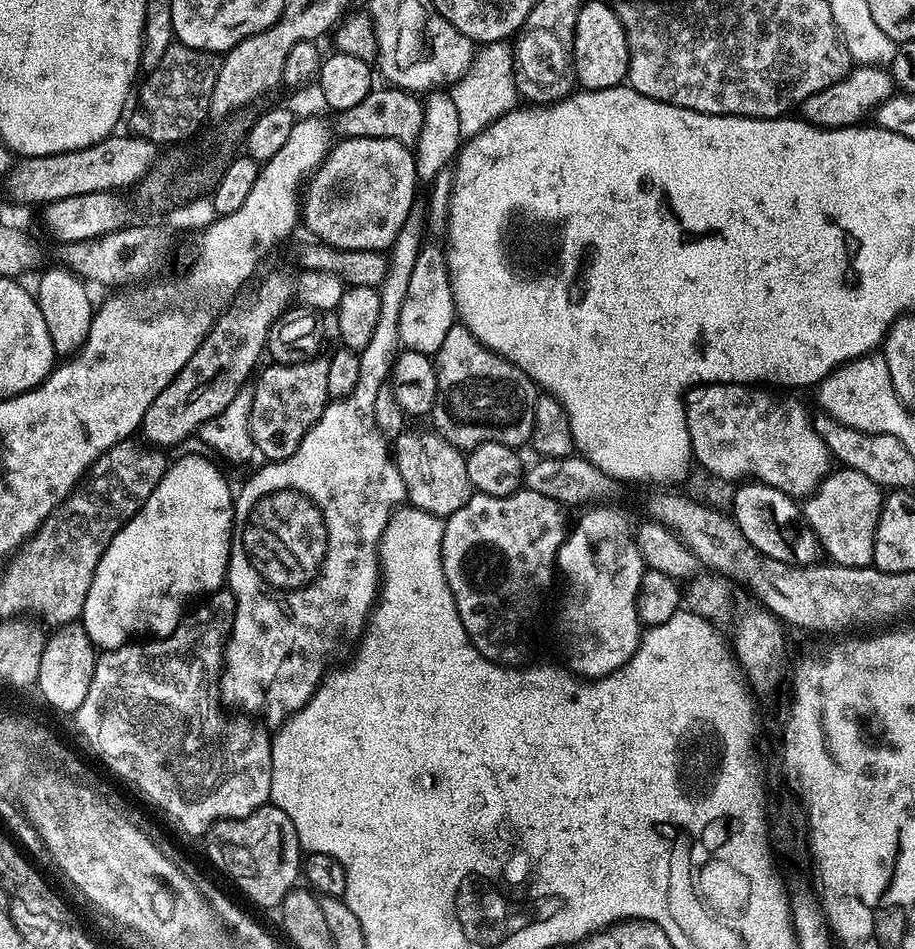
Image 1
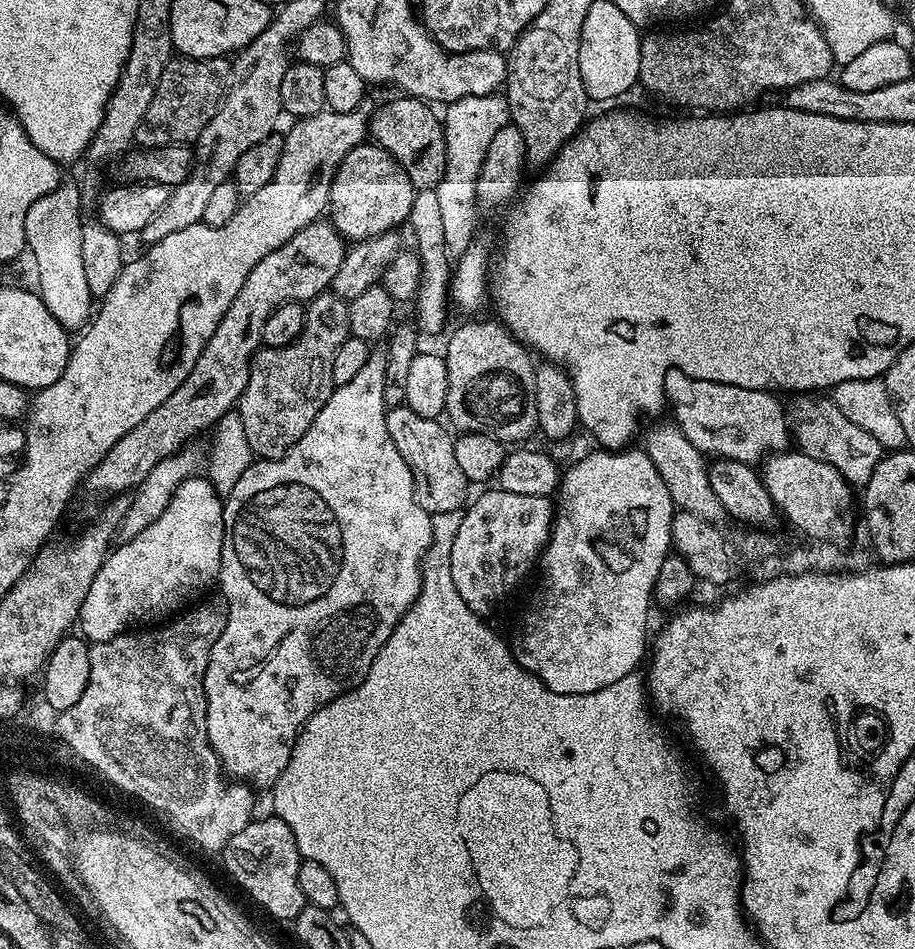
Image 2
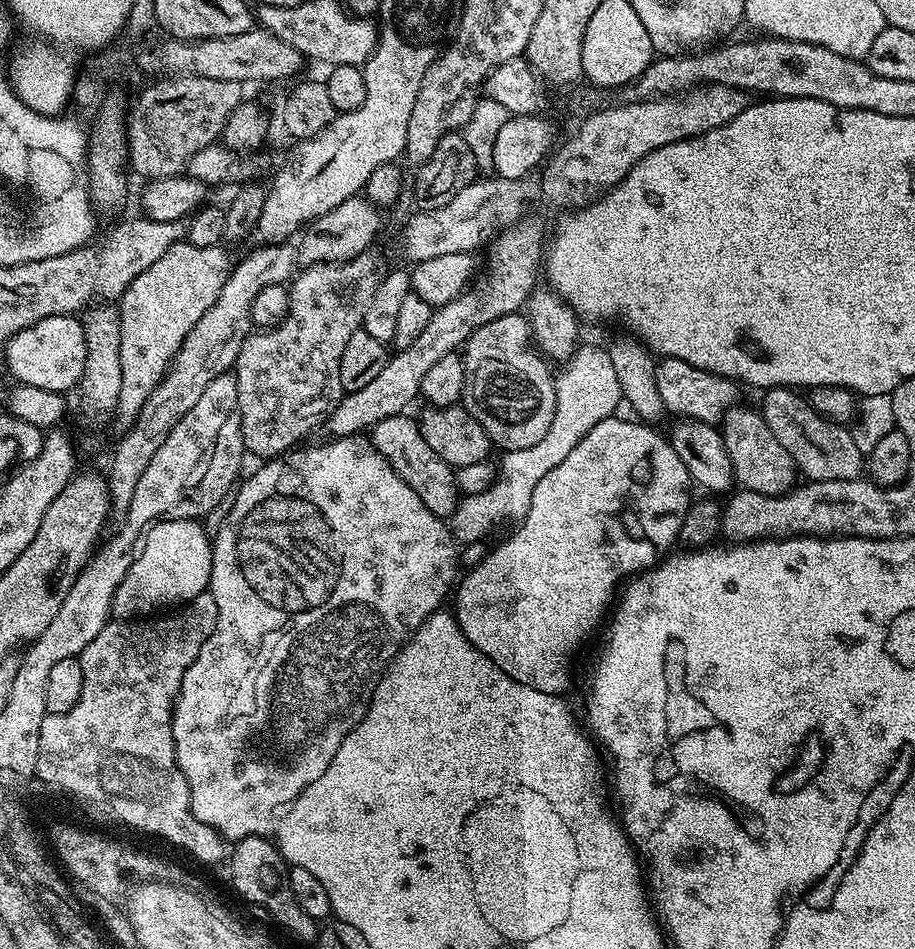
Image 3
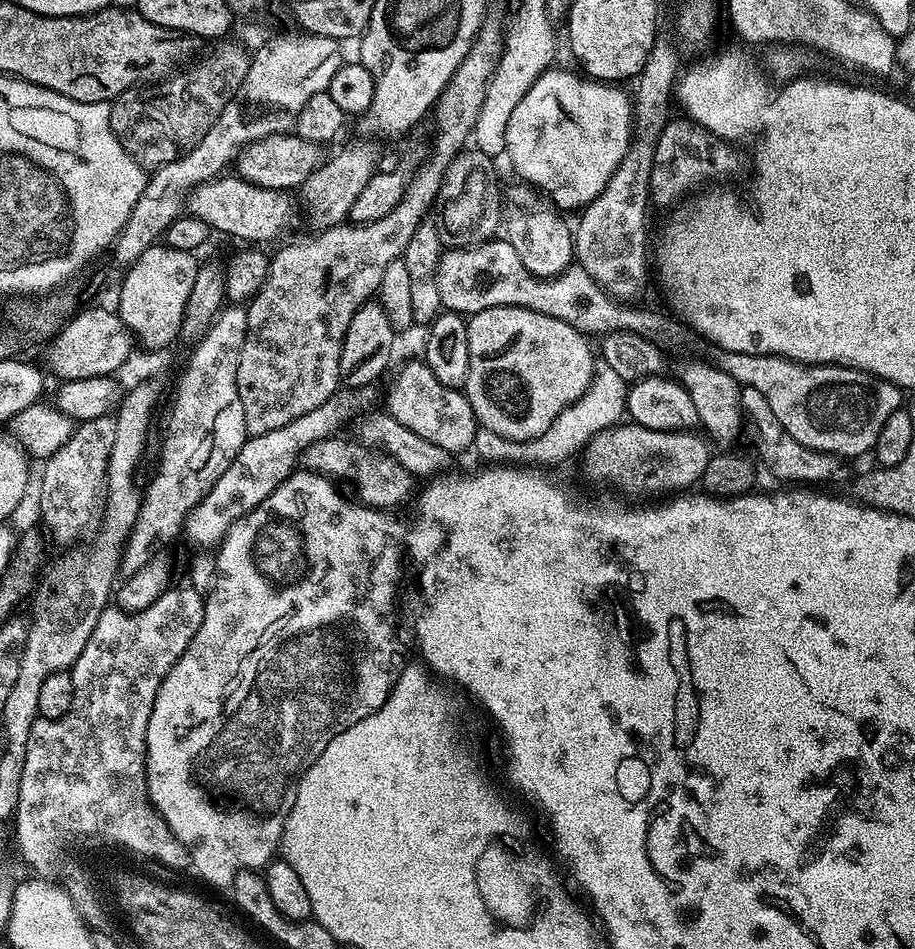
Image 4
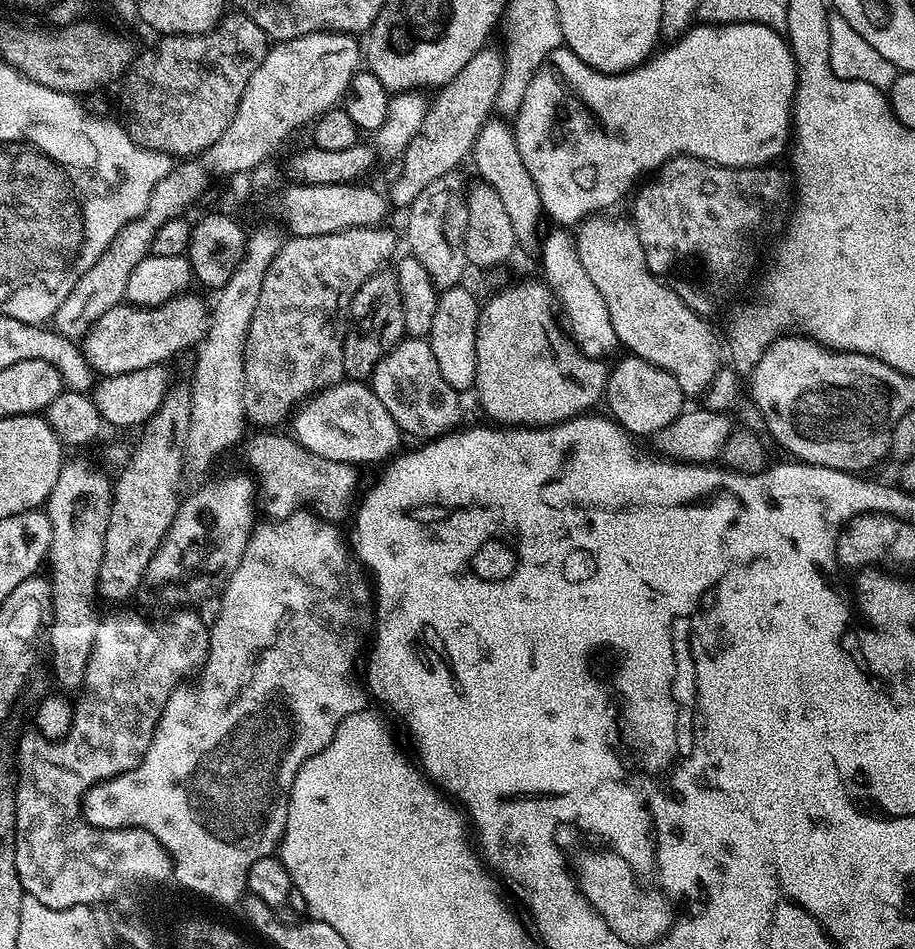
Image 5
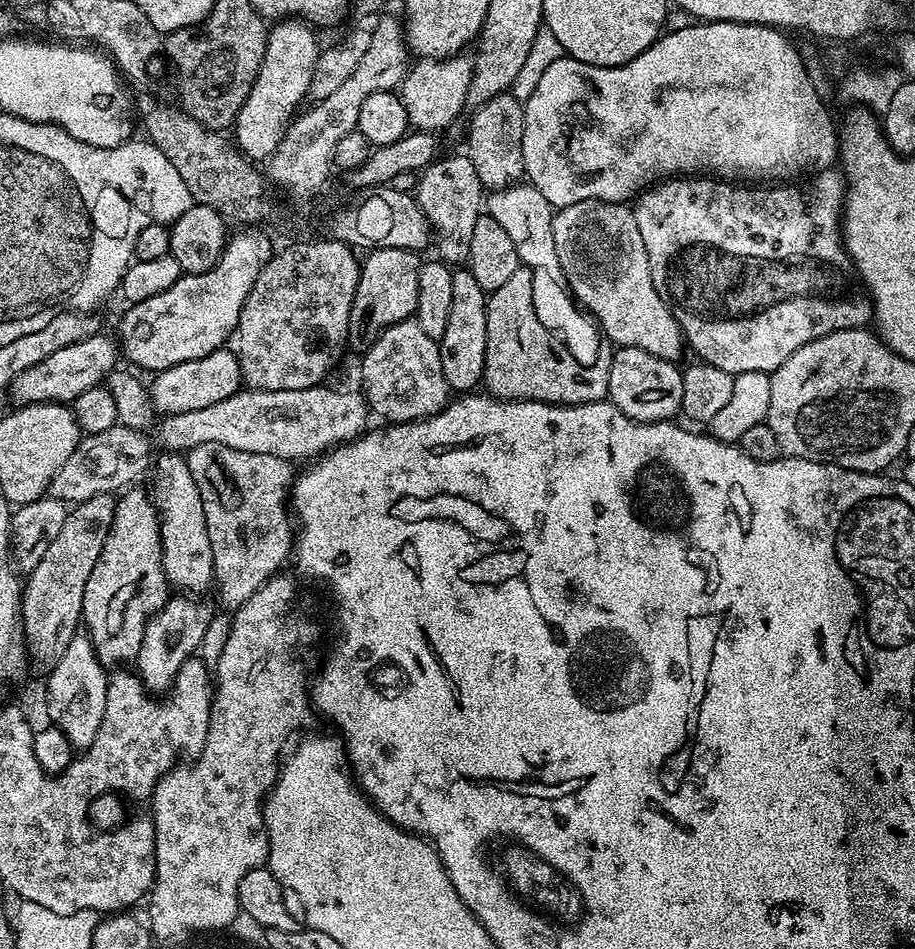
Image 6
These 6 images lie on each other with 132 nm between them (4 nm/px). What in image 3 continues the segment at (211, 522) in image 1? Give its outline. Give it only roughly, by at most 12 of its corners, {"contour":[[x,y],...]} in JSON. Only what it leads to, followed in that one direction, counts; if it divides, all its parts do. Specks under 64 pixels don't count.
{"contour":[[199,519],[149,527],[112,603],[117,620],[196,600],[212,540]]}

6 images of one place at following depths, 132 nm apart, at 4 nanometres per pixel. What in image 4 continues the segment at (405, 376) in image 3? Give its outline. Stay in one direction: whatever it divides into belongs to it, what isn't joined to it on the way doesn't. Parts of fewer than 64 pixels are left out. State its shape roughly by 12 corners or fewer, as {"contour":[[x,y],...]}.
{"contour":[[364,388],[249,436],[188,515],[186,536],[228,527],[364,408]]}

